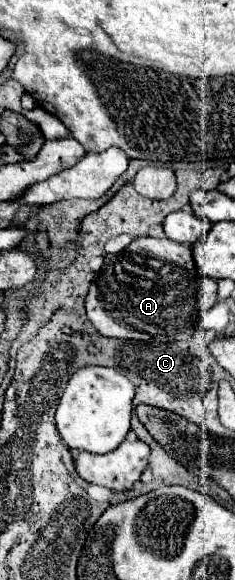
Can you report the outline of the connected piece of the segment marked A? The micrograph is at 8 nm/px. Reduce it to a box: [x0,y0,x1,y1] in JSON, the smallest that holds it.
[85,237,217,341]

